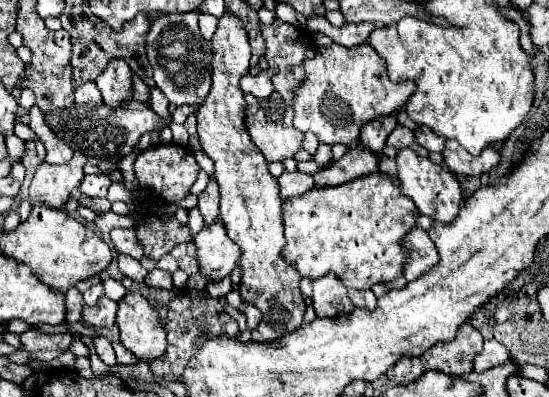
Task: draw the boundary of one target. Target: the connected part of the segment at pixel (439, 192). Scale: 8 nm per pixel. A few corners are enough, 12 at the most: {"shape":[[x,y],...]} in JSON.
{"shape":[[400,148],[398,180],[420,214],[448,224],[462,206],[450,170]]}

